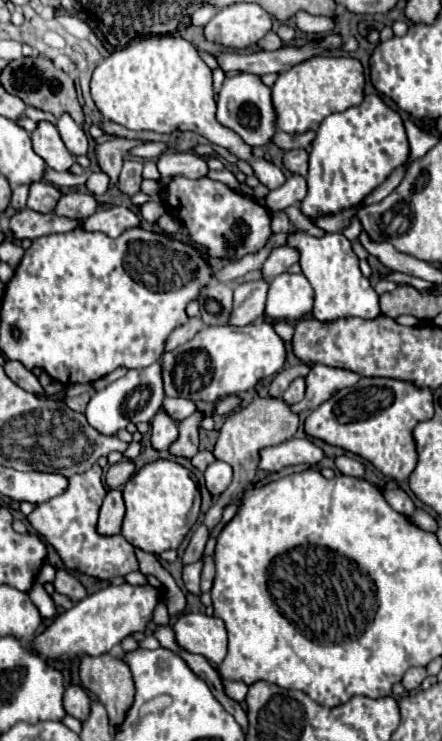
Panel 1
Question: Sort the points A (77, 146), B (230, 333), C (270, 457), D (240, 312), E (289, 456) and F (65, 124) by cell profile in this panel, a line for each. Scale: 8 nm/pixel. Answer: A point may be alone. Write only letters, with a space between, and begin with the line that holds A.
A F
B
C E
D

